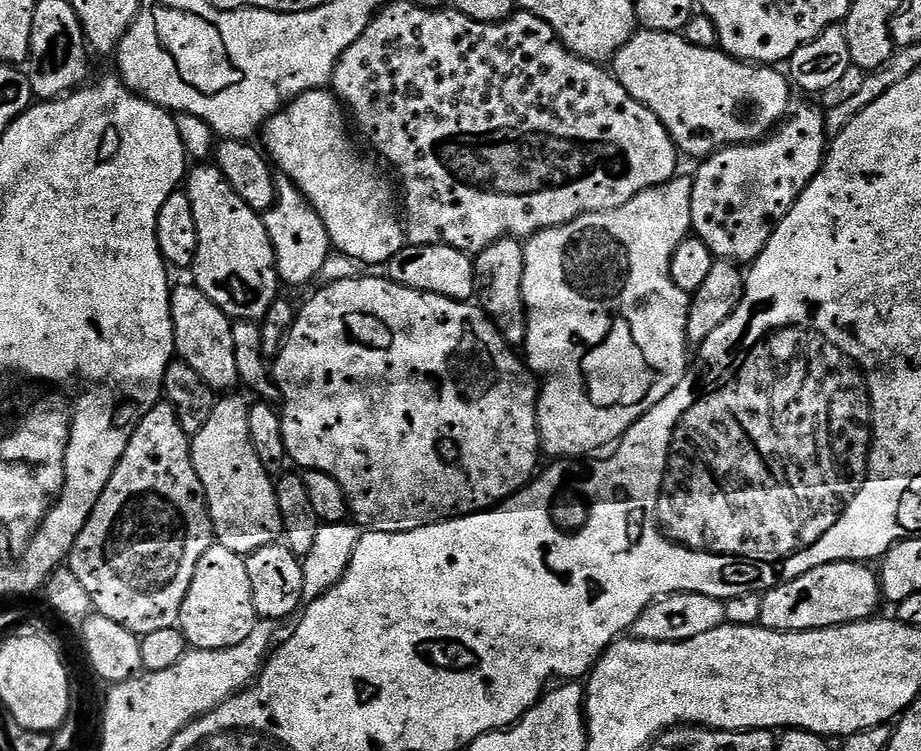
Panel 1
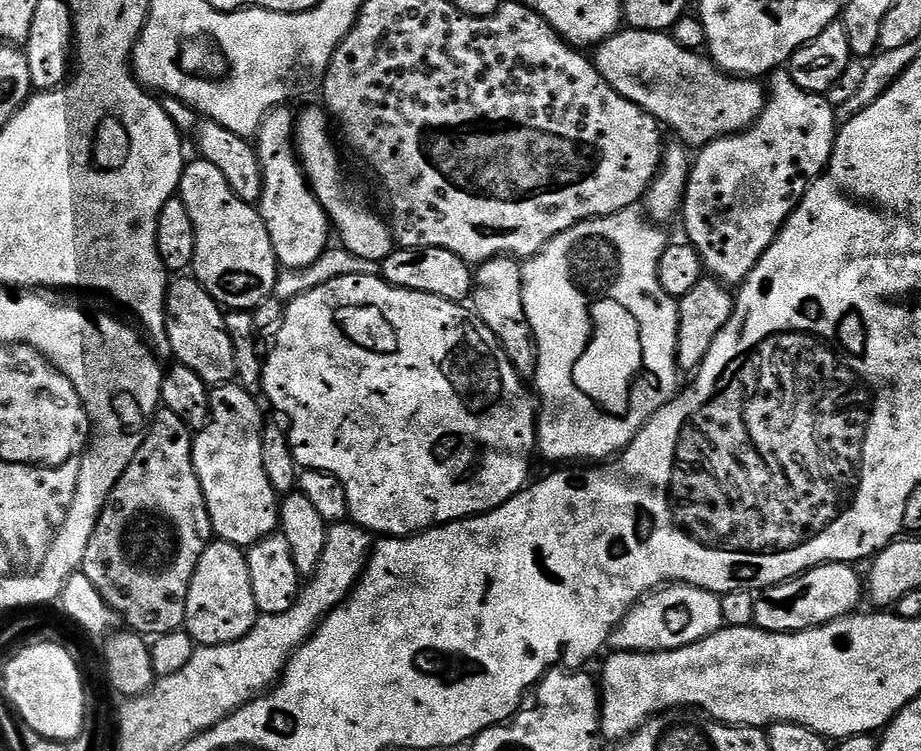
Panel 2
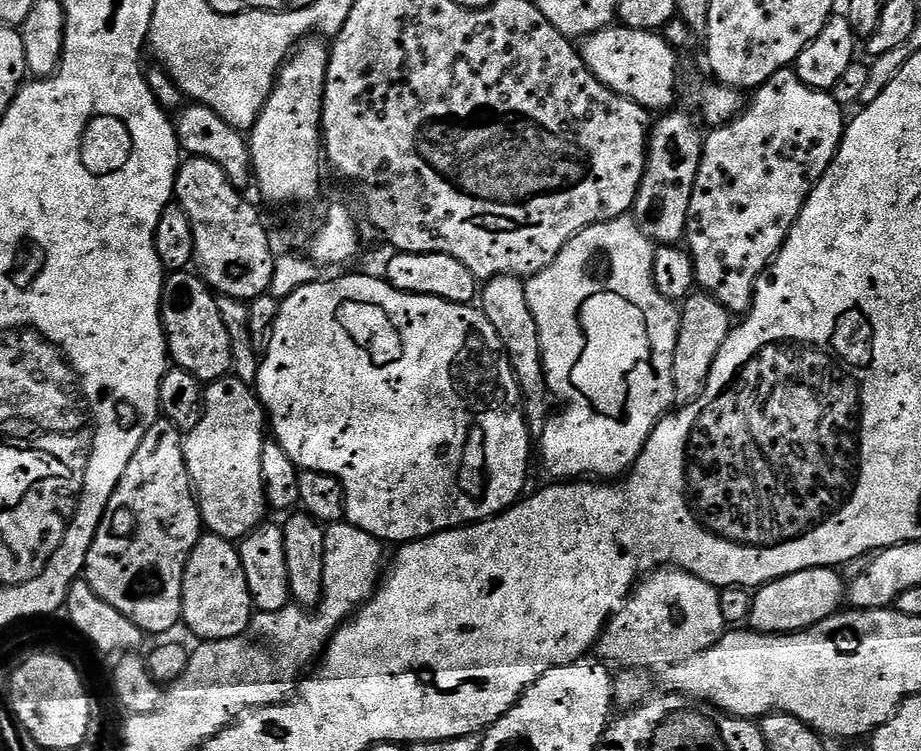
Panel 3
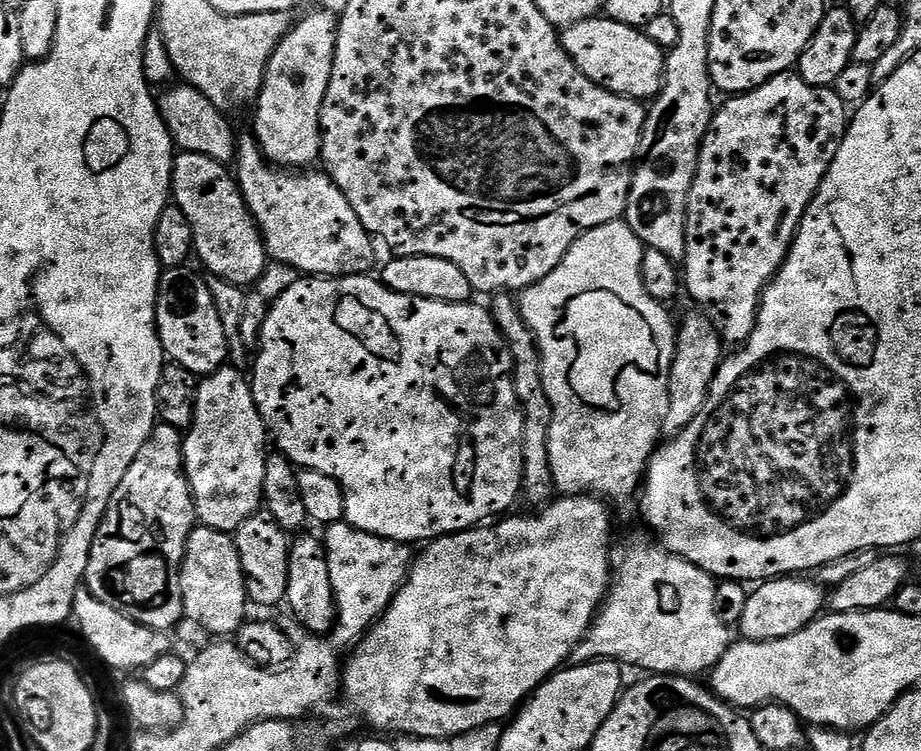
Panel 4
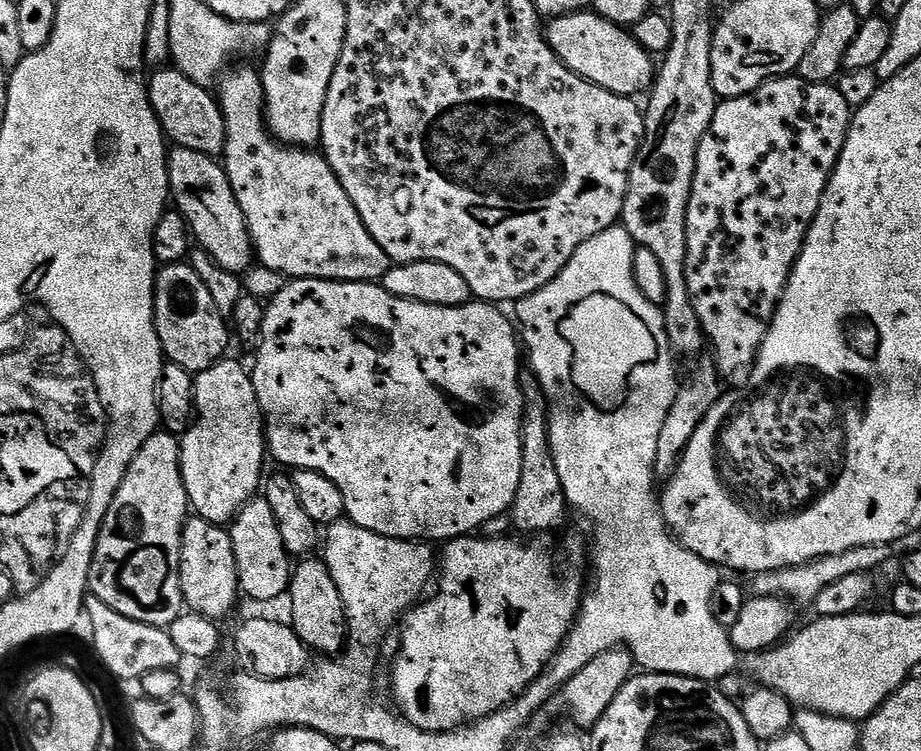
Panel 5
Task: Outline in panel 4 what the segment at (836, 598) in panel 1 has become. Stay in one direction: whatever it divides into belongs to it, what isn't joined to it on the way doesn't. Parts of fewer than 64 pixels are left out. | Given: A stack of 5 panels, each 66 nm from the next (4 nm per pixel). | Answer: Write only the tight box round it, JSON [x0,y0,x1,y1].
[738,574,826,640]

